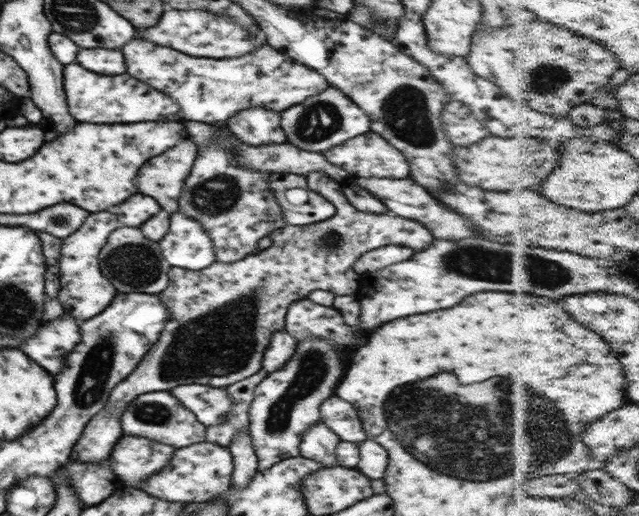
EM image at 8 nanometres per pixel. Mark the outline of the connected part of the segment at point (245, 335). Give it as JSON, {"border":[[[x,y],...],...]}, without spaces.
{"border":[[[312,171],[306,175],[306,181],[311,191],[317,191],[337,207],[333,217],[304,226],[282,227],[273,235],[268,235],[272,241],[271,246],[246,255],[239,261],[215,262],[197,271],[173,266],[169,268],[169,286],[158,297],[167,308],[170,319],[166,321],[157,344],[143,356],[133,373],[111,390],[107,405],[86,424],[70,458],[83,463],[103,463],[108,459],[117,440],[124,435],[120,423],[125,409],[141,394],[169,391],[178,385],[189,384],[224,388],[257,373],[262,369],[262,355],[271,344],[272,334],[286,329],[285,317],[294,302],[306,299],[309,293],[317,290],[329,291],[336,297],[357,294],[361,277],[353,270],[353,263],[364,253],[385,245],[405,245],[415,251],[423,251],[433,241],[431,233],[417,221],[393,215],[359,213],[353,205],[347,203],[339,183],[327,177],[325,172]]]}

